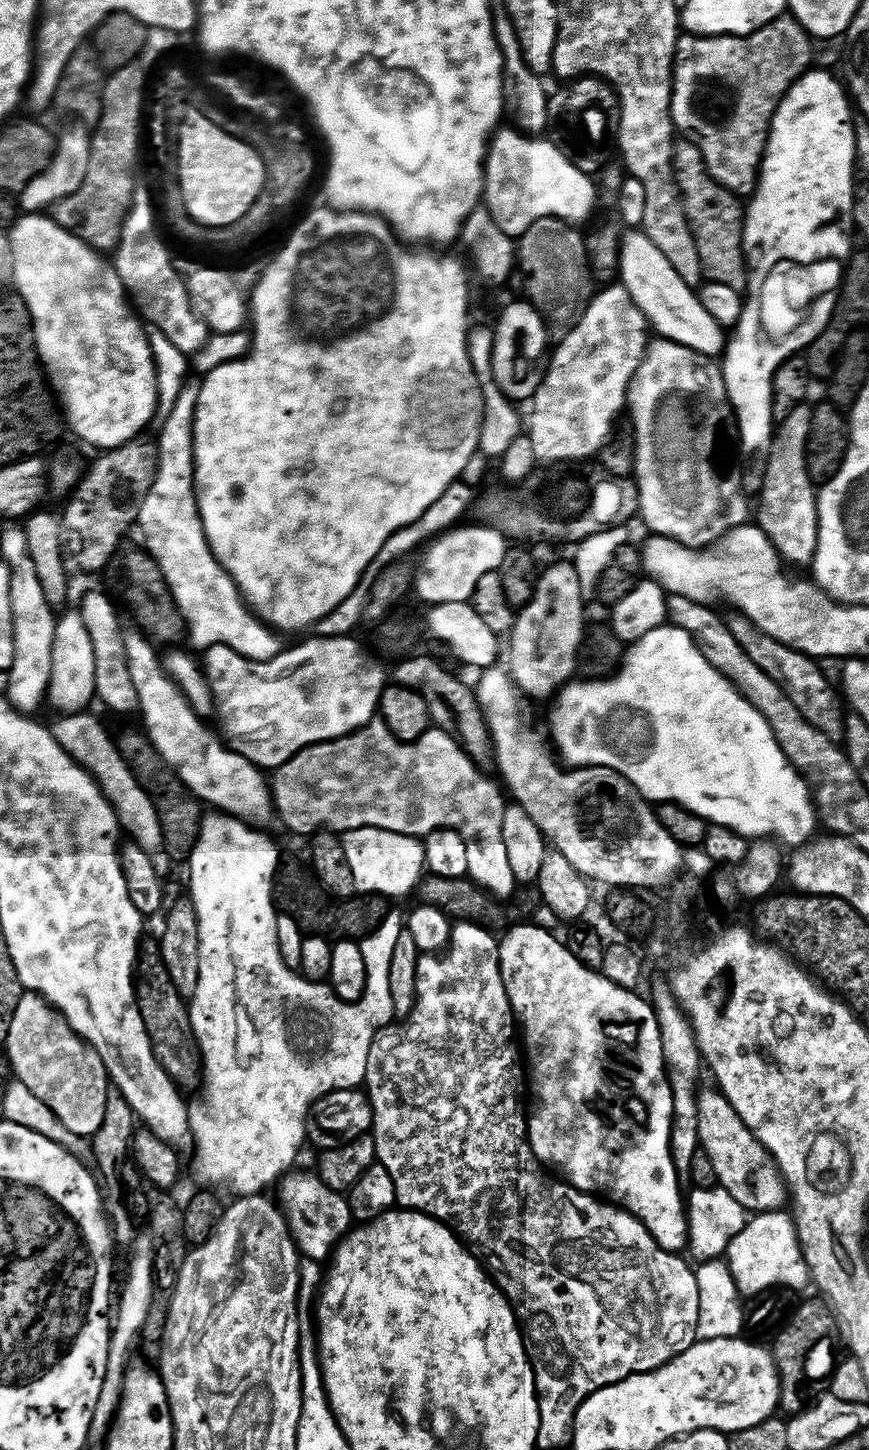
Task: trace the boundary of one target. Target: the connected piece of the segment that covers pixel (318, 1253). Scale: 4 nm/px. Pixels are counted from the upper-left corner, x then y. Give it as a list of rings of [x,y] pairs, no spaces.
[[[319,1178],[312,1180],[292,1180],[288,1184],[289,1192],[285,1194],[282,1211],[292,1231],[292,1238],[301,1257],[308,1257],[317,1262],[333,1255],[334,1249],[348,1235],[353,1227],[352,1206],[349,1197],[343,1192],[330,1190],[326,1182]]]

